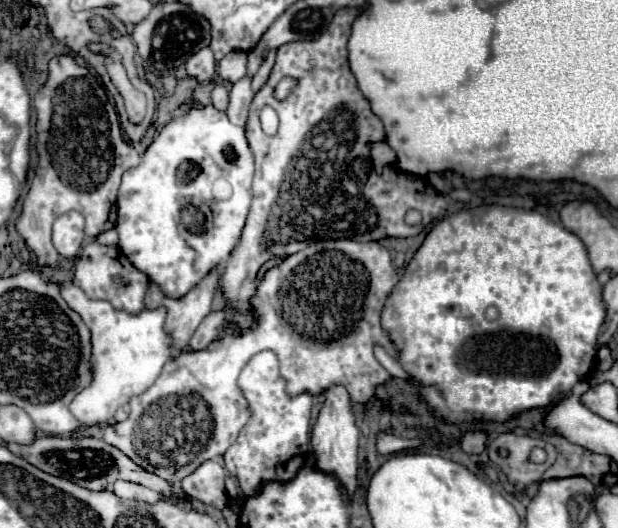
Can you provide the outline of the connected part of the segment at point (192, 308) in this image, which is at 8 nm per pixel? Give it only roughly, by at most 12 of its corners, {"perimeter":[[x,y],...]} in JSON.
{"perimeter":[[217,269],[181,299],[149,285],[145,309],[167,309],[165,333],[181,353],[211,309]]}

